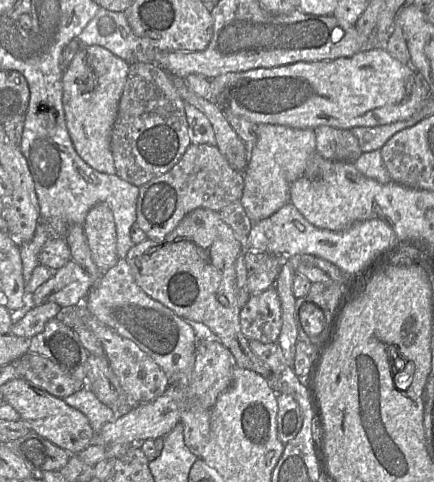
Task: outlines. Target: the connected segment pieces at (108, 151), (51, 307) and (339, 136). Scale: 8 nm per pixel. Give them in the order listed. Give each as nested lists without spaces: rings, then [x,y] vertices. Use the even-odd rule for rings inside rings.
[[[81,46],[63,76],[63,106],[67,129],[78,155],[93,169],[115,174],[111,136],[119,102],[129,71],[129,63],[108,49]]]
[[[46,302],[38,306],[25,308],[24,312],[16,316],[10,329],[10,334],[30,339],[39,334],[45,324],[55,318],[60,311],[60,306],[55,302]]]
[[[319,126],[314,130],[316,152],[325,159],[354,163],[363,153],[350,130],[330,126]]]

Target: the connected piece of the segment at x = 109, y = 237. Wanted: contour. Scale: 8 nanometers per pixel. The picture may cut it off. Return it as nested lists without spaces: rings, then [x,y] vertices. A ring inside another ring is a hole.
[[[106,203],[96,204],[82,225],[94,263],[102,272],[112,268],[119,260],[113,212]]]

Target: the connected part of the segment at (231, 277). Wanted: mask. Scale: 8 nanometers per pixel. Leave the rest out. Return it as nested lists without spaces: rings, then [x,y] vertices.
[[[198,208],[186,215],[163,240],[146,239],[133,245],[127,253],[126,261],[136,284],[145,294],[171,310],[178,317],[207,326],[215,338],[218,338],[231,352],[236,366],[252,370],[270,380],[272,374],[269,367],[252,351],[249,340],[241,332],[234,266],[239,254],[244,253],[245,250],[243,241],[237,239],[231,227],[221,219],[219,211]]]

